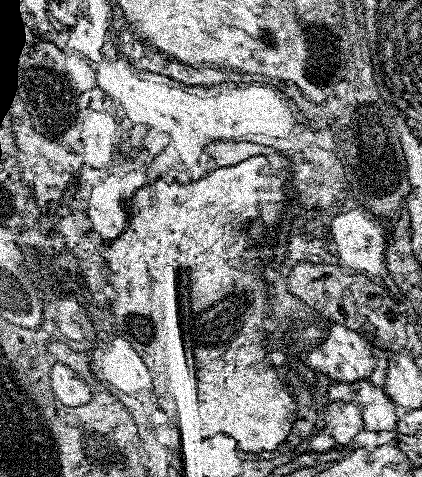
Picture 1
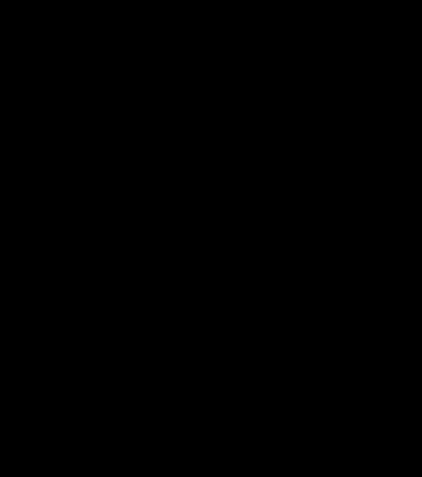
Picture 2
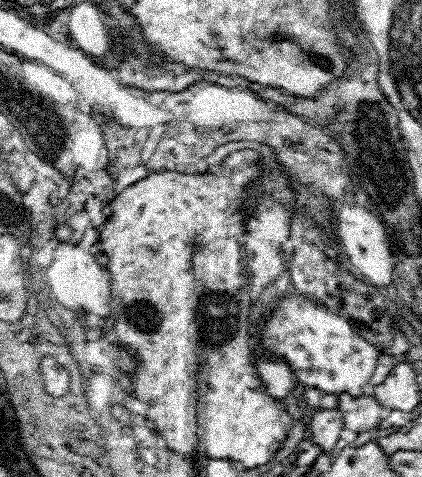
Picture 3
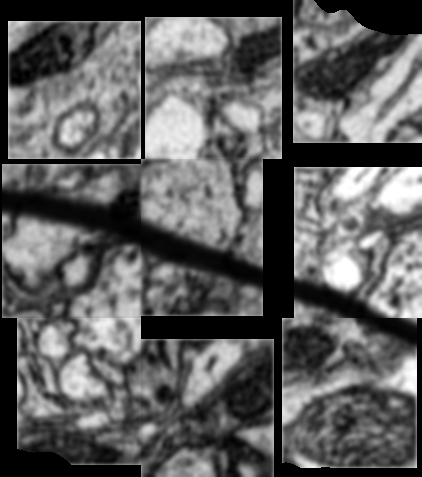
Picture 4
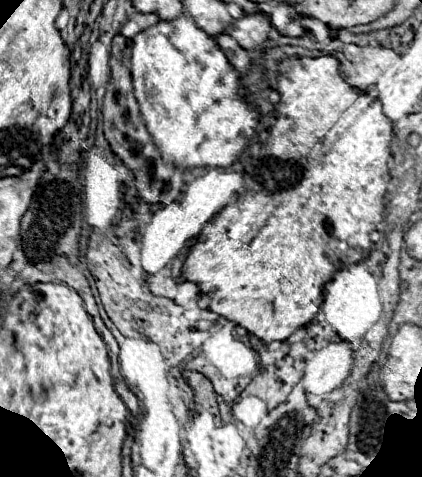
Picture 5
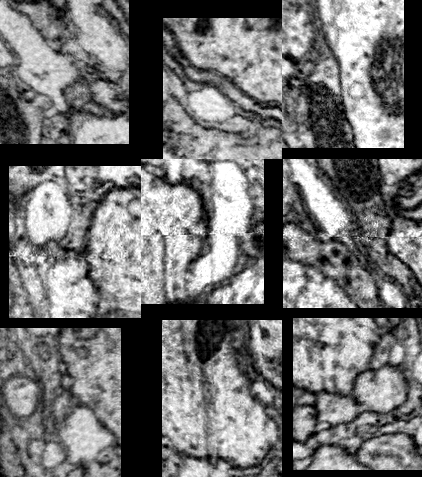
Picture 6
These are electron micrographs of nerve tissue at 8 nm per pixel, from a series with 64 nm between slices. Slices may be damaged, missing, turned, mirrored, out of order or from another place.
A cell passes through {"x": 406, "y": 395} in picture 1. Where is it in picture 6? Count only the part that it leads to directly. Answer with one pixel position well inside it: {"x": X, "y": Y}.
{"x": 384, "y": 391}

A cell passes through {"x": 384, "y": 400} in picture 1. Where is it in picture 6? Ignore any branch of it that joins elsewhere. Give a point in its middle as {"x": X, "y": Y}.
{"x": 339, "y": 410}

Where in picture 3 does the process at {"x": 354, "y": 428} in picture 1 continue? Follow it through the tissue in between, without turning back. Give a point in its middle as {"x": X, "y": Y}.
{"x": 325, "y": 426}

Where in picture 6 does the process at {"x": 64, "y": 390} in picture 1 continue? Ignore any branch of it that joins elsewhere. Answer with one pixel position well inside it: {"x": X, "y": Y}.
{"x": 21, "y": 396}

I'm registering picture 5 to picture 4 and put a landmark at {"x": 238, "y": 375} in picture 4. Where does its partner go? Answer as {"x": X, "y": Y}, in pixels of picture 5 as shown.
{"x": 74, "y": 200}

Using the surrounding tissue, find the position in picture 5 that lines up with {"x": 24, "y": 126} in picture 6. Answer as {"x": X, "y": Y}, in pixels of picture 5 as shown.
{"x": 279, "y": 425}

